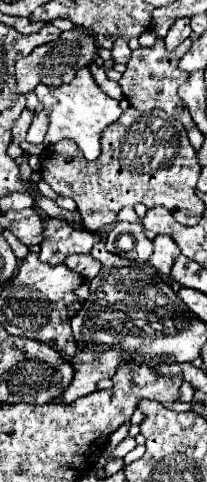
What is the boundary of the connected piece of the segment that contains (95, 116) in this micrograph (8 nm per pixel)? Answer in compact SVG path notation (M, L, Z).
M84 67L84 71L78 71L76 79L72 79L72 83L68 85L60 85L60 87L40 85L34 91L40 103L44 105L44 109L50 109L50 127L44 145L52 145L60 139L74 139L80 145L86 159L94 161L100 155L100 133L104 131L104 127L108 127L122 115L118 101L114 101L112 97L108 97L98 89L88 67Z

